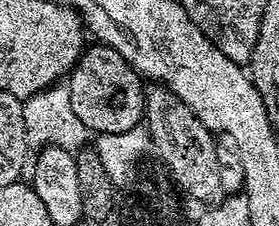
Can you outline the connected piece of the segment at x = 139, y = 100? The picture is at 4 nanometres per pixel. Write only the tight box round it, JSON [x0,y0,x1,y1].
[68,46,146,133]

